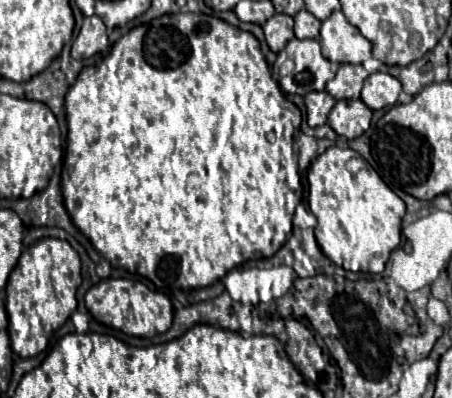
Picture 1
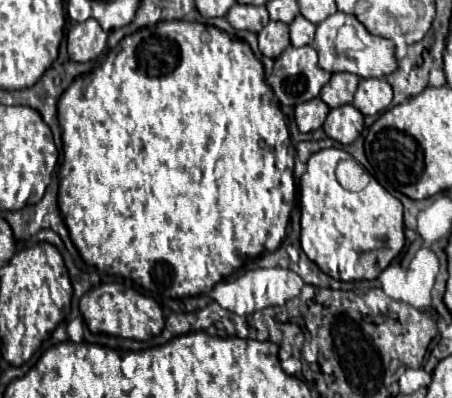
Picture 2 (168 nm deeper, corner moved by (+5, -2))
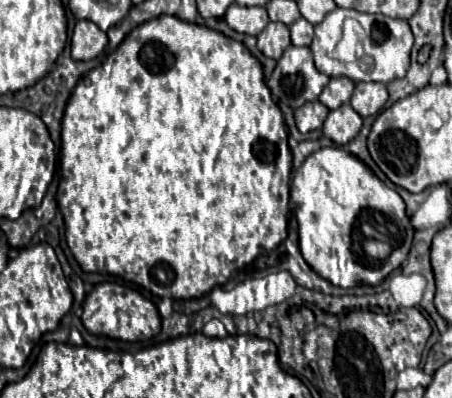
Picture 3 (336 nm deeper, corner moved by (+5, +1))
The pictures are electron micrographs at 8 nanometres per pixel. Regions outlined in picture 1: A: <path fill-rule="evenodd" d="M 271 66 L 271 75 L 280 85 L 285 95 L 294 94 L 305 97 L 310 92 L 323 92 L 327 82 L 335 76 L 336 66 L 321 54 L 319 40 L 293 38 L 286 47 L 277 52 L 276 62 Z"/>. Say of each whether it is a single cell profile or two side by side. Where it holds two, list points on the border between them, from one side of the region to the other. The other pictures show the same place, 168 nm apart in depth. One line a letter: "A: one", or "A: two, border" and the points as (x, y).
A: one

